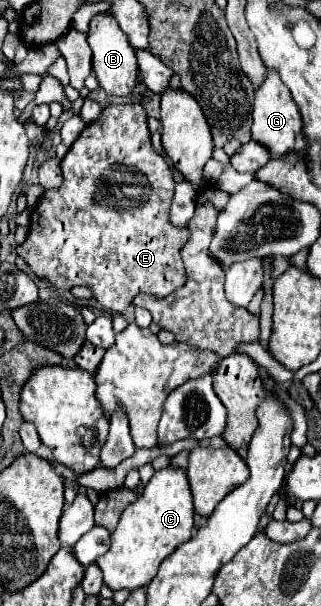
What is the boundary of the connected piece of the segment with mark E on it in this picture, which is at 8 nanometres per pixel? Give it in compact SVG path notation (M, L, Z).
M141 105L105 107L101 117L91 121L71 145L61 161L61 171L65 177L63 185L57 191L45 191L31 215L31 233L27 241L17 247L17 253L37 277L49 279L59 289L77 285L89 287L93 299L115 313L125 313L131 299L139 293L165 297L185 283L181 249L191 233L187 227L175 227L169 221L175 189L173 169L165 157L153 151L147 113Z

